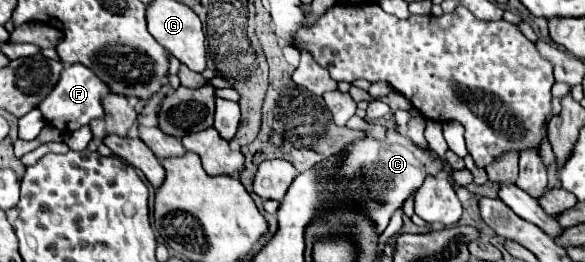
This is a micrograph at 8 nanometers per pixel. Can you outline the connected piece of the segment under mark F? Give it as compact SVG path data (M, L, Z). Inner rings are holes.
M71 64L63 70L63 74L61 74L57 86L51 90L51 94L39 104L39 110L51 126L59 128L61 132L75 132L81 126L89 124L93 118L103 116L101 98L107 94L109 94L109 88L91 70L85 70L85 66L81 66L81 64Z

